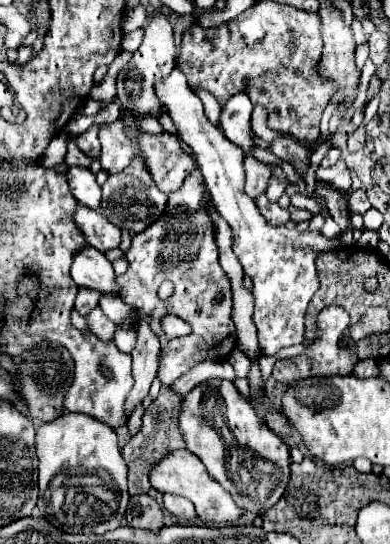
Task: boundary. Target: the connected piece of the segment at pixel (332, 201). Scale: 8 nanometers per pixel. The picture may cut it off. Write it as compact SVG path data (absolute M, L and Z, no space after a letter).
M318 181L316 183L316 195L326 201L326 207L328 207L330 215L334 217L334 221L344 231L348 227L348 205L346 205L346 197L330 181Z

